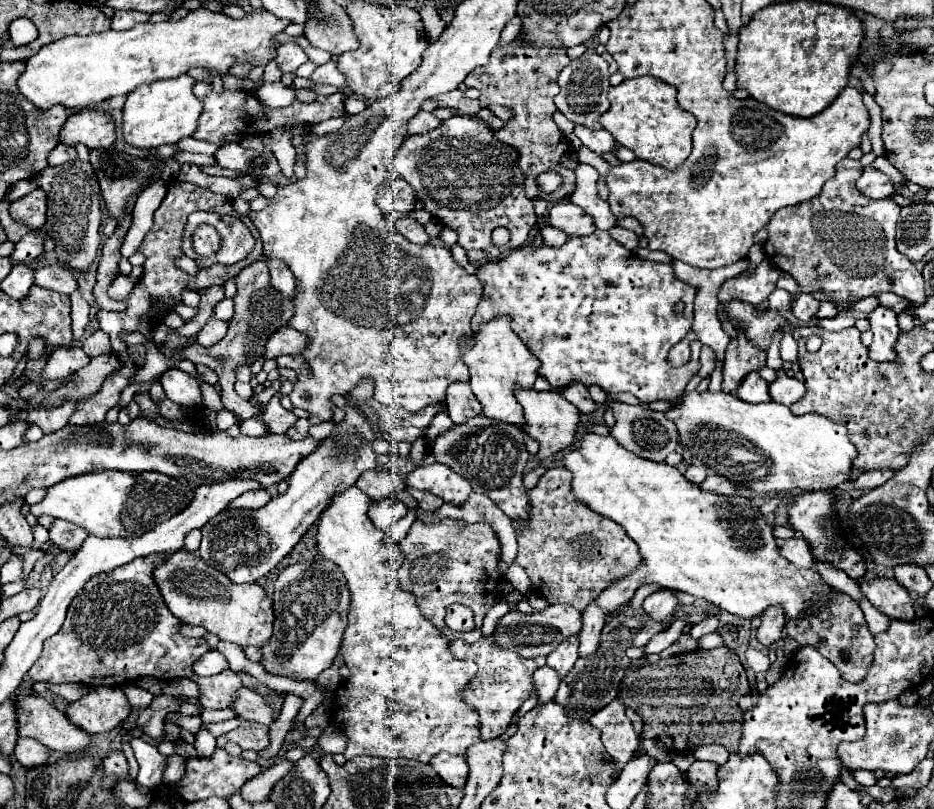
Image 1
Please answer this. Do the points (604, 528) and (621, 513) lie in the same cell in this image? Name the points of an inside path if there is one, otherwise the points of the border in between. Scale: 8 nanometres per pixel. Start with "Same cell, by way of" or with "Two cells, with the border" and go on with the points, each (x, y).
Two cells, with the border (577, 500), (589, 506), (598, 515), (610, 518), (617, 522), (619, 526), (622, 526), (627, 536), (637, 544), (639, 551)

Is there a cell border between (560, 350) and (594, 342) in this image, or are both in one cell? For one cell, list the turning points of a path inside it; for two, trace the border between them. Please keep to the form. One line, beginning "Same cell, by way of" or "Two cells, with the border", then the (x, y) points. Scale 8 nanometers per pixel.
Same cell, by way of (561, 347)

